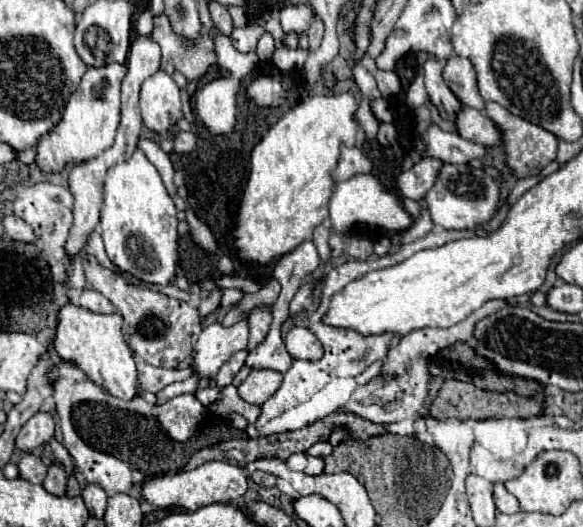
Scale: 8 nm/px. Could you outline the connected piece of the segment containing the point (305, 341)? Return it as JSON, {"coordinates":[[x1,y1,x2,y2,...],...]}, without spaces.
{"coordinates":[[297,326,291,328,291,332,285,338,285,346,287,352,299,360,315,362,323,356,323,346,309,328,297,328]]}

